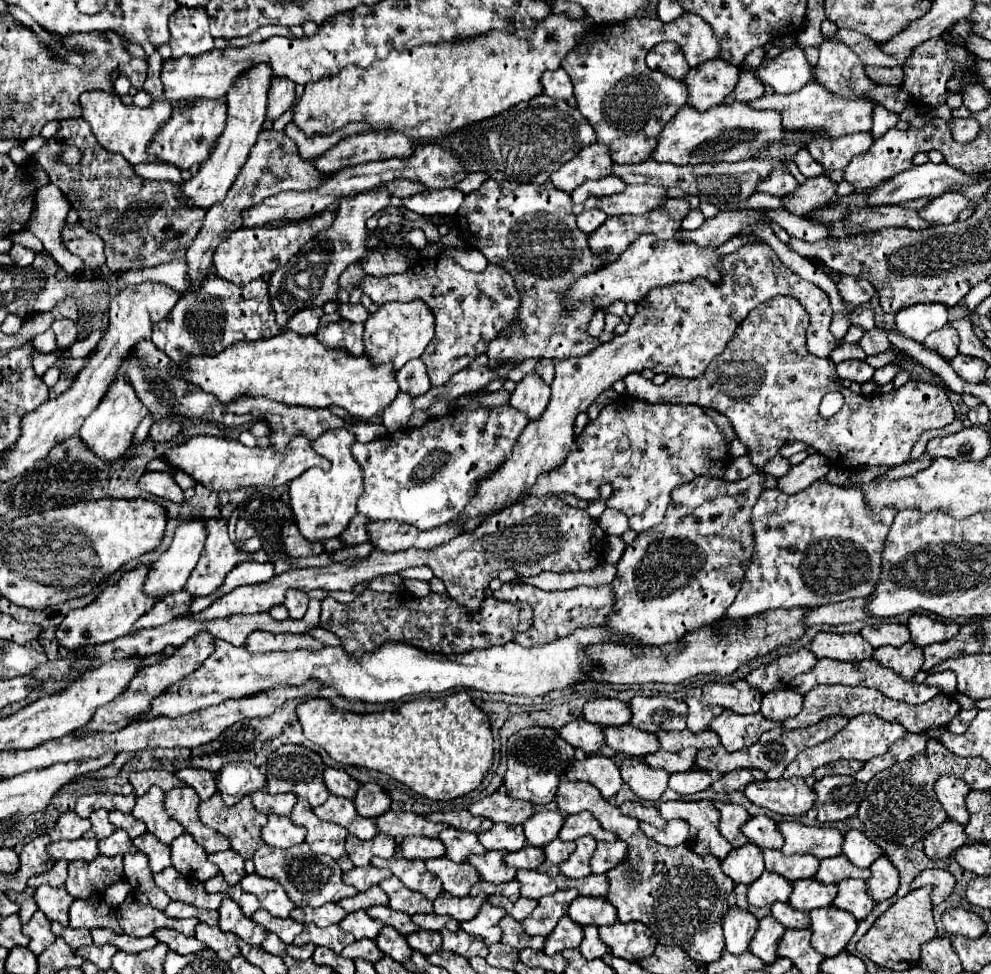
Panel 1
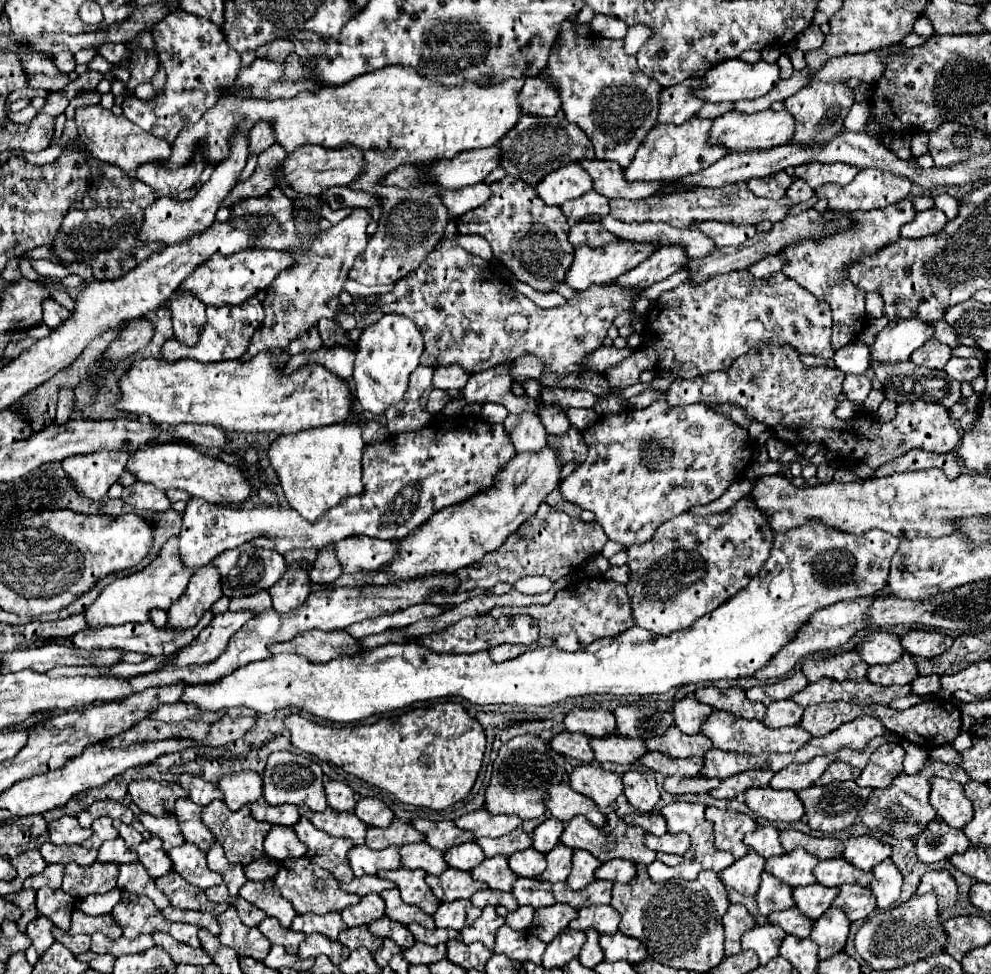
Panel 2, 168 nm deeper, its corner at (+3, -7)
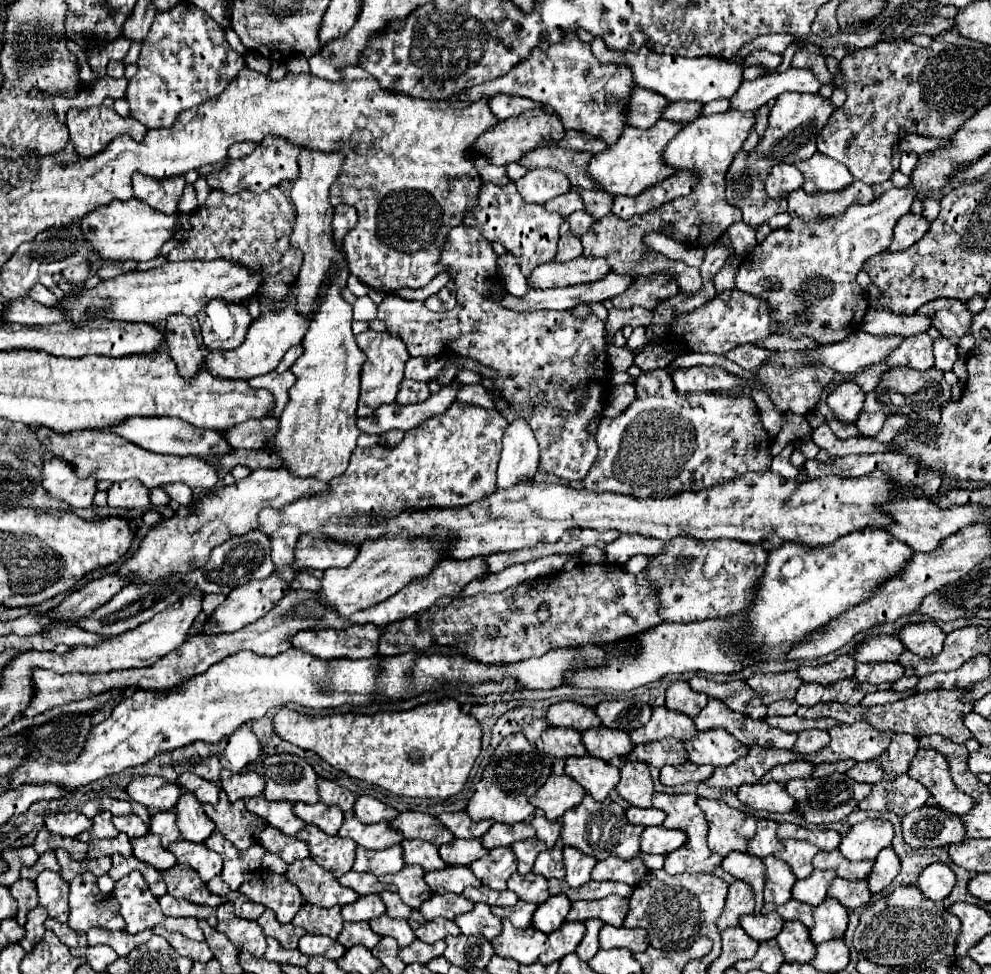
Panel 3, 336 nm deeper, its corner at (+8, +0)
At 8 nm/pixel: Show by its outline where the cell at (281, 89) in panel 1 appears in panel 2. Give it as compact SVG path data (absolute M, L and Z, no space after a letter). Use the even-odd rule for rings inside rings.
M258 121L250 129L250 153L262 153L274 141L276 141L274 139L274 127L270 125L270 121Z

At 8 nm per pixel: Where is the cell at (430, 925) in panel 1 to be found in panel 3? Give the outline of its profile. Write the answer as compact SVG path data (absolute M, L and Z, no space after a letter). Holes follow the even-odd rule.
M435 918L435 920L425 922L425 924L417 924L415 920L409 920L409 924L411 924L413 932L417 934L417 938L427 942L427 944L443 940L449 934L453 934L453 936L461 934L459 926L455 922L451 922L451 920L445 920L445 918Z

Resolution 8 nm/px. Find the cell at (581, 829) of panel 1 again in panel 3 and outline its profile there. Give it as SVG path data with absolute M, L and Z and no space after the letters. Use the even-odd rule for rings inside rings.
M585 794L583 802L577 808L571 808L563 816L563 832L561 838L567 846L575 846L581 852L595 856L597 860L605 860L609 856L617 856L623 860L631 860L635 856L641 856L649 870L663 868L665 856L653 856L653 854L641 854L639 852L639 836L645 828L633 826L625 818L625 810L615 802L595 802L589 794Z

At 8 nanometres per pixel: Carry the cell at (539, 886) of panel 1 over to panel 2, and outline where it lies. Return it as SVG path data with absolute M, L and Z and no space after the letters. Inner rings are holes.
M518 877L512 893L514 893L518 905L530 905L534 909L556 903L554 895L552 895L552 883L548 883L548 881Z

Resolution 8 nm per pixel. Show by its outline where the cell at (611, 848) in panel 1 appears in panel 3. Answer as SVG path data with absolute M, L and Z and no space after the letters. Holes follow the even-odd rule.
M639 856L633 860L621 860L621 858L607 858L597 862L593 868L591 878L593 880L615 880L625 884L637 884L647 874L647 866Z

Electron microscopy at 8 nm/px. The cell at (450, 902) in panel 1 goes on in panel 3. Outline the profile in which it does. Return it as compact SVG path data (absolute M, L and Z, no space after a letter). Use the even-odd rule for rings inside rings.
M433 894L427 902L421 904L419 912L425 920L433 920L437 916L443 916L447 920L453 920L457 914L473 910L475 904L471 904L467 898L461 894Z

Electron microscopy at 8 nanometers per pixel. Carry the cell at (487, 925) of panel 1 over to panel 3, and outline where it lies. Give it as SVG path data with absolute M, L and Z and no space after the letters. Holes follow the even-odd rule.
M475 904L475 908L471 912L459 914L455 918L455 922L465 936L483 934L487 940L499 936L503 930L501 920L491 914L491 908L487 904Z

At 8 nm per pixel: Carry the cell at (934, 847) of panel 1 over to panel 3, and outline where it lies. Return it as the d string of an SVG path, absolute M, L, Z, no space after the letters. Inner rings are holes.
M921 806L901 820L903 838L913 848L937 848L959 844L965 838L965 824L959 816L939 806Z

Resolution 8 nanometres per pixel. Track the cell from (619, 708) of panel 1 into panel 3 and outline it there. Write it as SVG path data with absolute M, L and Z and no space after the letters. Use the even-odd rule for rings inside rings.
M565 700L549 706L547 722L551 728L573 728L579 732L597 728L601 724L593 708L581 706L577 702L565 702Z

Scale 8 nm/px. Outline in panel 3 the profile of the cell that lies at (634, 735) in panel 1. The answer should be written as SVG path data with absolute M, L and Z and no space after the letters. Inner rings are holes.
M605 726L585 730L581 734L581 742L589 756L605 762L617 756L625 756L633 748L633 742L629 742L629 734L621 734L621 730L609 730Z

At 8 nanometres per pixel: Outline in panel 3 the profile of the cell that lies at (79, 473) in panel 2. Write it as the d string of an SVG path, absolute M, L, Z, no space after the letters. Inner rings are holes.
M53 460L43 464L39 480L49 496L59 498L73 508L91 506L97 492L97 482L93 482L93 478L89 478L89 482L81 482L79 478L73 478L73 470L69 470L69 466L61 466L61 462Z

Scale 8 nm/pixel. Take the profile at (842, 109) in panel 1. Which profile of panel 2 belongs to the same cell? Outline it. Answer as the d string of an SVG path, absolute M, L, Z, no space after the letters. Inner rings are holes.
M766 109L766 111L758 111L758 113L730 111L730 113L714 119L712 131L710 131L710 143L720 143L728 151L770 149L770 147L786 145L794 137L794 131L796 131L796 119L792 117L792 113L786 113L786 109L782 109L782 111Z

